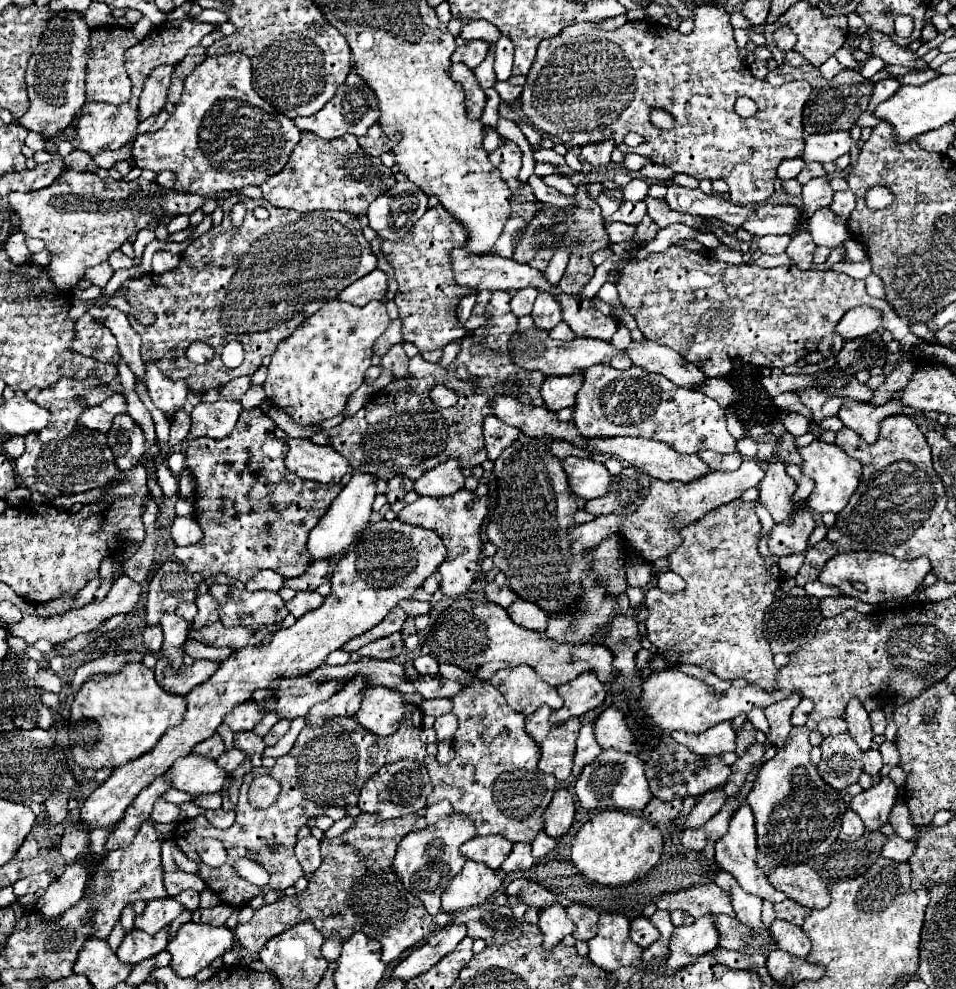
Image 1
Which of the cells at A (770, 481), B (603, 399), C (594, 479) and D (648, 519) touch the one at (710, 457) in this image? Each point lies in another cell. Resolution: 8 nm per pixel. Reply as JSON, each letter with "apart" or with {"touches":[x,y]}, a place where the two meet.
{"A":"apart","B":{"touches":[716,451]},"C":"apart","D":{"touches":[731,470]}}

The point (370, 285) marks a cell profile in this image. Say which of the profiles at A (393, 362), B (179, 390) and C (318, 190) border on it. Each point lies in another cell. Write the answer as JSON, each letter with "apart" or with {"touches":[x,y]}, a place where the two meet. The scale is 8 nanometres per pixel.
{"A":"apart","B":"apart","C":"apart"}

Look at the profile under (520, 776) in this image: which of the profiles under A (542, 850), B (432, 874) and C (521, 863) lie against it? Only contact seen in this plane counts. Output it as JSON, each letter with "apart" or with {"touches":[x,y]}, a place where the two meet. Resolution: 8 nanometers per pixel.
{"A":{"touches":[536,835]},"B":{"touches":[468,817]},"C":{"touches":[522,842]}}

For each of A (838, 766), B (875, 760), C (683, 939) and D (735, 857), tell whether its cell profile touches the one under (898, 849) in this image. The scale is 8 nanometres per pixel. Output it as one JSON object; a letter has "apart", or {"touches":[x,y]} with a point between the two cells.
{"A":"apart","B":"apart","C":"apart","D":"apart"}

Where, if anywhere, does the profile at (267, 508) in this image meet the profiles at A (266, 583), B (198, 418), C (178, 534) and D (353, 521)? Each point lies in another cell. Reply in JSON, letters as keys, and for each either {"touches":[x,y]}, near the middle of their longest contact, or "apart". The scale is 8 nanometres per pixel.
{"A":{"touches":[263,569]},"B":{"touches":[223,437]},"C":{"touches":[200,529]},"D":{"touches":[317,523]}}

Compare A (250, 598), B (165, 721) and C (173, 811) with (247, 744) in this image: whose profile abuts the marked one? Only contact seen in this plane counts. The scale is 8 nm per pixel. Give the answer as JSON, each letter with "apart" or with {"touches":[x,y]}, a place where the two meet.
{"A":"apart","B":"apart","C":"apart"}

